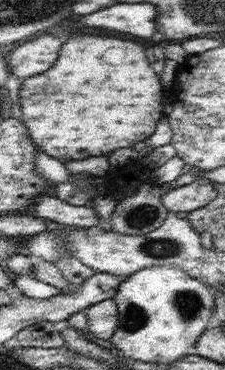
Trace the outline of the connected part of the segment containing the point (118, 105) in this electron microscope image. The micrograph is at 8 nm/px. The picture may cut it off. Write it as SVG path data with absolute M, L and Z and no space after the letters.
M77 34L69 38L53 68L43 74L31 76L20 87L21 106L25 126L37 146L41 146L49 156L67 160L81 160L89 156L108 156L118 148L129 147L155 132L159 118L163 116L163 90L161 80L147 60L145 48L139 42L115 38L115 36L95 36Z

